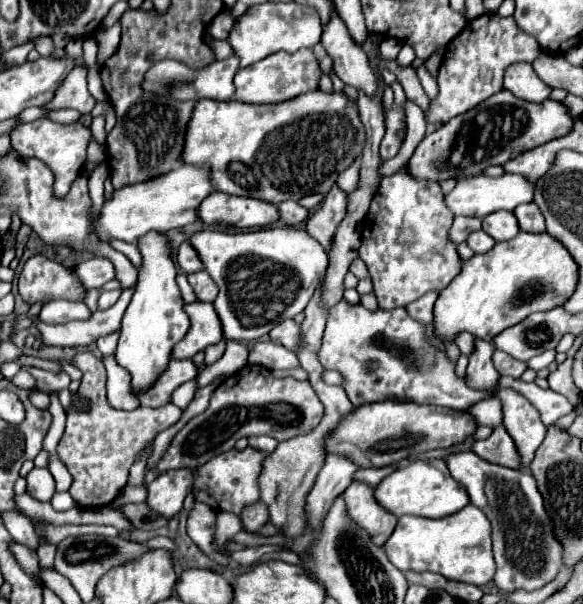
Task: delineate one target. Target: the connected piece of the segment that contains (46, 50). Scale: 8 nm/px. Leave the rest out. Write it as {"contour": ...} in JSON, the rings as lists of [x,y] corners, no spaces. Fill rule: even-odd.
{"contour":[[[39,36],[35,42],[37,42],[37,52],[39,52],[41,56],[51,56],[51,54],[55,52],[53,40],[51,40],[49,36]]]}

